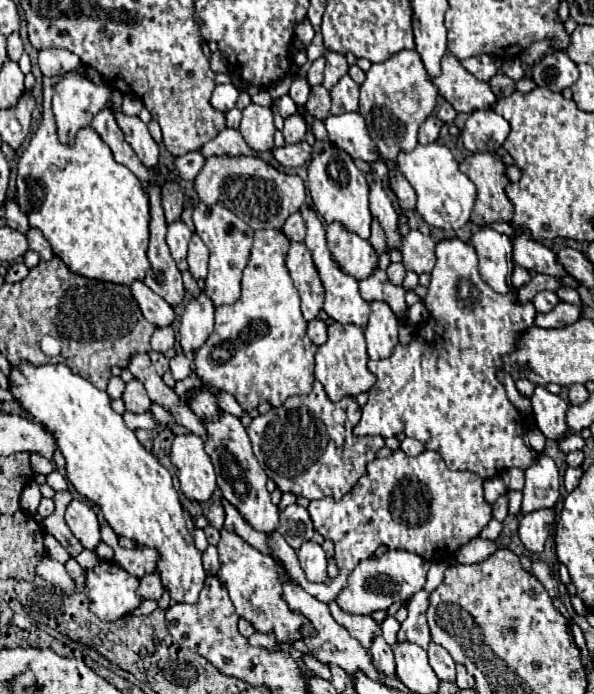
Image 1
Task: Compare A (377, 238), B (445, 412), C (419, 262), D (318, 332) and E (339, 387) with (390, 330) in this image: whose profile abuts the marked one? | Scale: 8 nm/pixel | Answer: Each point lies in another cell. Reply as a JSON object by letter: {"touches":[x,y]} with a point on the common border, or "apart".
{"A":"apart","B":{"touches":[386,357]},"C":"apart","D":"apart","E":{"touches":[365,344]}}

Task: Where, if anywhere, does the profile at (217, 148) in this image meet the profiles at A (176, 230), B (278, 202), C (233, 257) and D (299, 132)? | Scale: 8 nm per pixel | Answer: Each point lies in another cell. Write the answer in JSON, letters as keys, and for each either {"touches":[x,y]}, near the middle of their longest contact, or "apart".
{"A":"apart","B":{"touches":[231,155]},"C":"apart","D":"apart"}

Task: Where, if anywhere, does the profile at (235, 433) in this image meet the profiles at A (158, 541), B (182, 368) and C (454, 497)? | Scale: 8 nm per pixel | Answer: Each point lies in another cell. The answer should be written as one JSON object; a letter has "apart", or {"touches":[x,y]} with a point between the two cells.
{"A":"apart","B":"apart","C":{"touches":[244,518]}}

